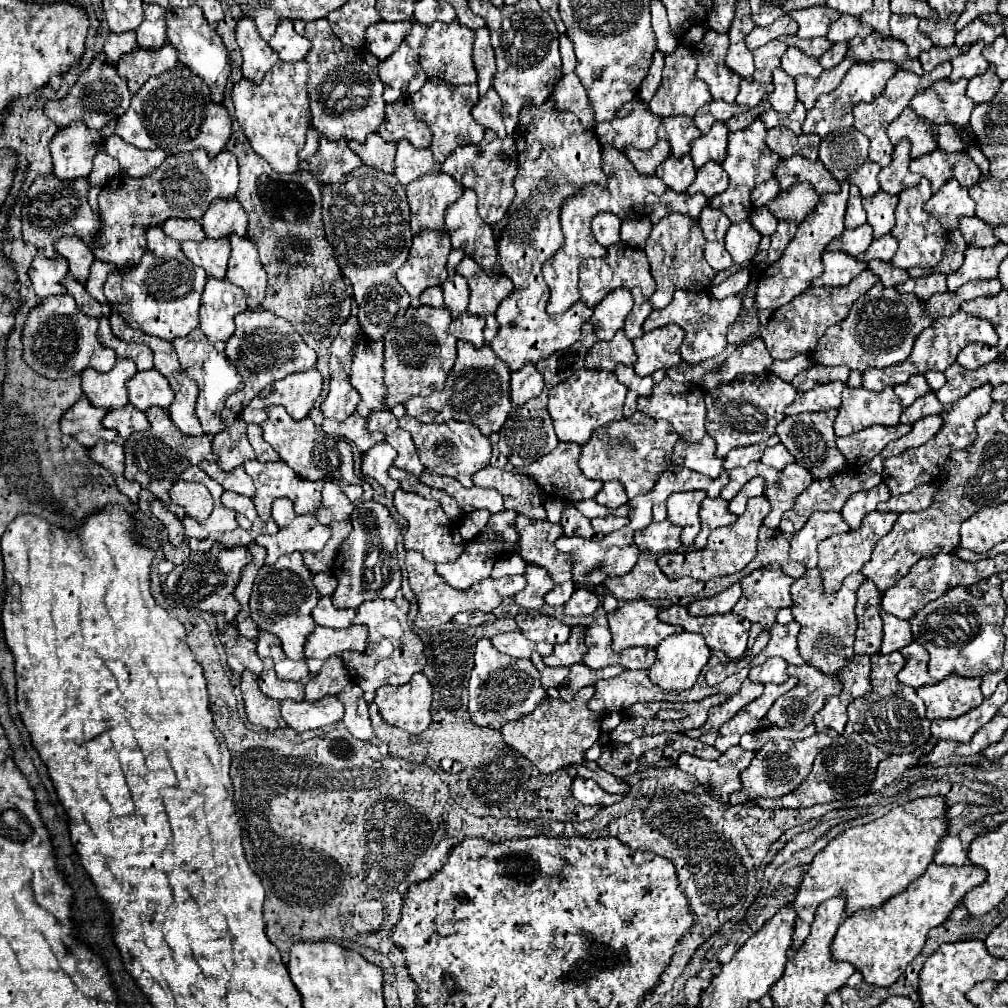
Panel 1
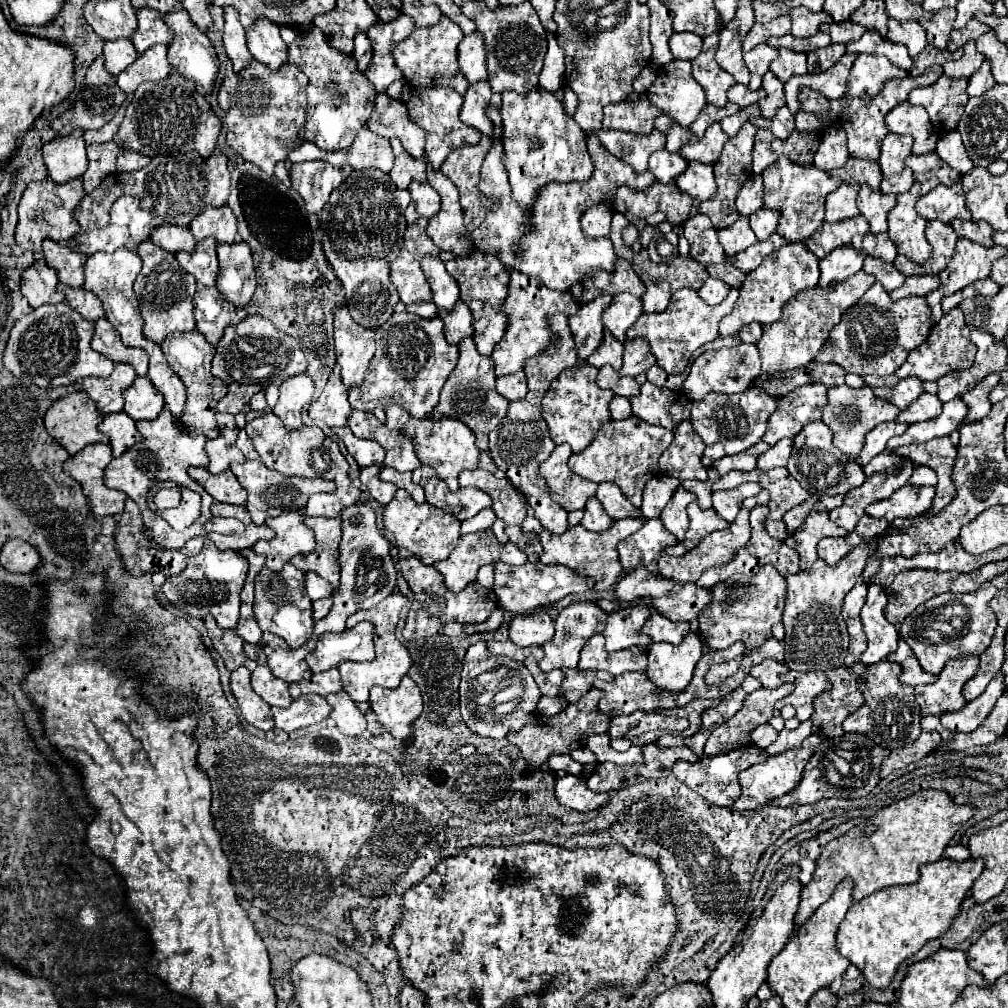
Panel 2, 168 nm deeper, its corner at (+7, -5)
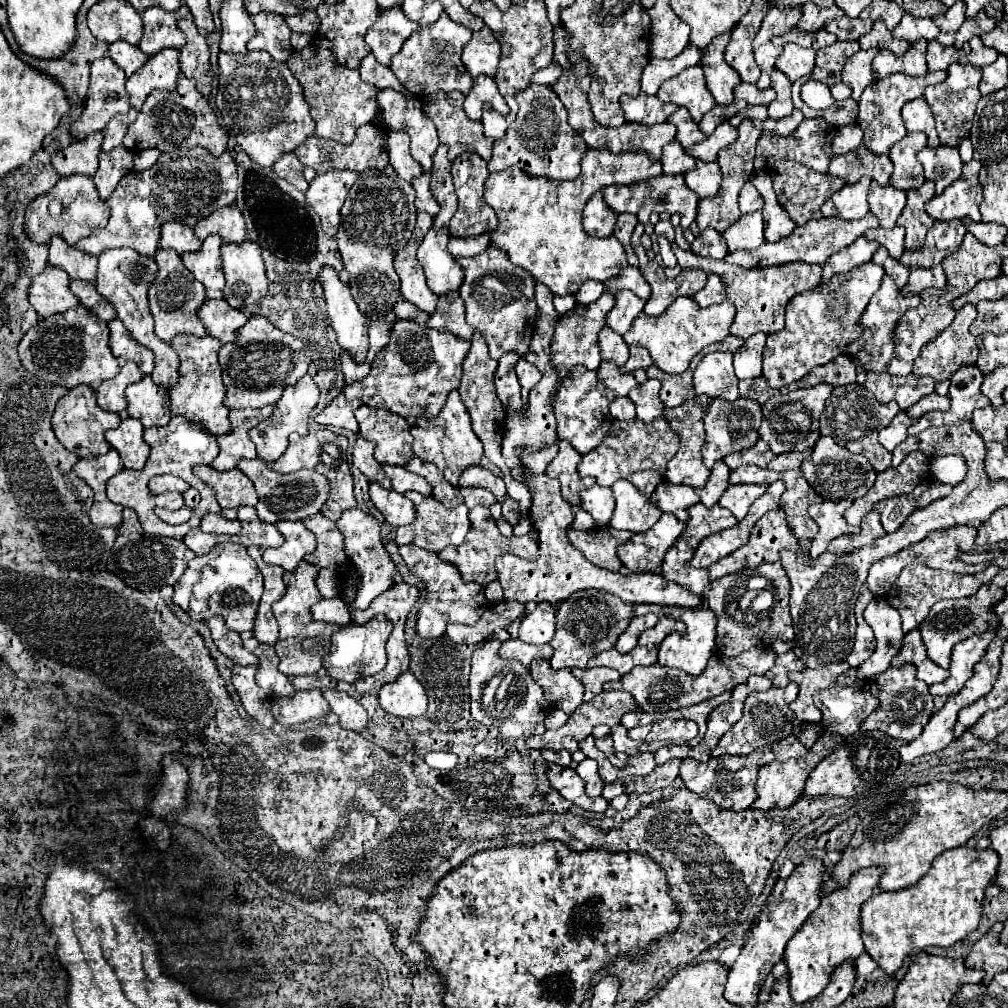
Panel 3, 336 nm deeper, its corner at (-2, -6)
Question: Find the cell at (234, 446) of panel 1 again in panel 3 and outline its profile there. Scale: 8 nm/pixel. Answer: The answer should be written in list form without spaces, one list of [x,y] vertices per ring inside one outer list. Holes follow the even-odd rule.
[[[231,410],[231,430],[225,436],[219,436],[219,456],[213,460],[215,470],[233,470],[241,458],[257,458],[255,444],[249,440],[249,430],[257,426],[251,420],[245,422],[243,410]]]

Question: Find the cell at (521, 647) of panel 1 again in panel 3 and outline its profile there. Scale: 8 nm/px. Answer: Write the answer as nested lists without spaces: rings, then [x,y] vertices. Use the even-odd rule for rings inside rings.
[[[507,640],[499,648],[501,658],[517,658],[523,666],[529,666],[533,658],[539,656],[539,646],[525,644],[521,640]]]

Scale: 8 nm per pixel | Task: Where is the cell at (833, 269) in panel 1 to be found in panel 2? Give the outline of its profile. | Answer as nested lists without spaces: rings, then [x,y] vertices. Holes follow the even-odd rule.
[[[852,245],[838,247],[830,251],[824,259],[820,259],[820,287],[828,287],[830,283],[840,283],[852,277],[862,269],[862,261],[866,255],[862,251],[856,251]]]

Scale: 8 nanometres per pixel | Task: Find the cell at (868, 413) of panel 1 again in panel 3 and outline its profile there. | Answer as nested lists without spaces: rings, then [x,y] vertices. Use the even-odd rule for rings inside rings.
[[[849,384],[849,386],[837,386],[833,388],[831,396],[825,402],[825,410],[821,412],[819,418],[819,436],[833,436],[843,448],[855,452],[855,454],[863,454],[877,472],[883,472],[885,468],[891,466],[891,452],[887,452],[879,440],[877,434],[881,428],[885,428],[893,416],[899,412],[897,402],[887,402],[887,404],[879,404],[873,394],[869,390],[865,390],[865,386],[861,384]]]

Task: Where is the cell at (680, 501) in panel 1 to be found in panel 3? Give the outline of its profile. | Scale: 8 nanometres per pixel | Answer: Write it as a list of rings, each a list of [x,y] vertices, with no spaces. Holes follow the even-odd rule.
[[[661,482],[655,488],[655,494],[657,494],[657,506],[663,512],[675,514],[677,520],[681,520],[681,522],[687,522],[687,518],[689,518],[687,508],[699,502],[695,488],[691,488],[691,486],[675,486],[671,482]]]

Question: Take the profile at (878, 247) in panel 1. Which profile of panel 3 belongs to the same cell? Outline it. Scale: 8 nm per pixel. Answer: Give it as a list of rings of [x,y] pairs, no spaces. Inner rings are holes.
[[[895,226],[895,228],[891,228],[891,230],[883,230],[883,228],[879,228],[877,232],[879,232],[877,242],[889,250],[889,256],[893,256],[893,258],[901,258],[903,250],[905,250],[905,246],[903,246],[905,228],[901,228],[901,226]]]

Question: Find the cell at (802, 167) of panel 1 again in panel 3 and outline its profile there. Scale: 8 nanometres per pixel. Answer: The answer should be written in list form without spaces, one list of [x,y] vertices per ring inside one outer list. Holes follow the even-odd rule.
[[[777,162],[777,166],[773,166],[769,174],[779,204],[785,208],[785,212],[791,216],[795,224],[805,224],[811,218],[821,218],[821,210],[819,210],[821,204],[839,188],[837,184],[843,184],[841,180],[831,178],[829,174],[817,174],[815,170],[809,170],[799,162]]]

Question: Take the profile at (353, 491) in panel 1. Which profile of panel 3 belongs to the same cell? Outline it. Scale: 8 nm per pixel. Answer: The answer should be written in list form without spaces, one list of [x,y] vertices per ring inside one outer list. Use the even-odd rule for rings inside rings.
[[[261,458],[255,460],[241,460],[239,468],[243,470],[243,474],[247,474],[259,494],[259,504],[257,514],[259,520],[263,522],[281,522],[281,520],[305,520],[313,514],[317,514],[321,510],[321,506],[325,504],[327,496],[329,496],[329,480],[315,472],[315,470],[297,470],[297,472],[289,472],[289,474],[281,474],[271,470]]]

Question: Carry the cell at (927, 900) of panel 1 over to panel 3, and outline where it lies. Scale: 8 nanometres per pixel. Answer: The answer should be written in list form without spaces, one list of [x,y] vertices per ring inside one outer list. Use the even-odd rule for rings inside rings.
[[[969,846],[951,848],[935,858],[931,870],[917,884],[897,890],[897,892],[879,892],[879,894],[871,896],[861,908],[861,922],[863,922],[861,938],[865,942],[865,950],[887,974],[893,974],[901,968],[901,964],[907,956],[911,956],[927,946],[947,948],[947,946],[953,946],[955,942],[963,940],[979,924],[979,918],[983,912],[985,888],[995,880],[997,866],[999,866],[999,856],[991,848],[987,848],[987,850],[977,850],[977,848],[969,848]]]

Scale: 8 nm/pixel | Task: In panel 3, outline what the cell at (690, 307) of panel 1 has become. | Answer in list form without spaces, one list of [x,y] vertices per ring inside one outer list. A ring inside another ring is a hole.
[[[677,298],[661,316],[647,316],[641,312],[633,326],[623,334],[623,340],[631,346],[643,346],[649,350],[653,362],[657,368],[669,374],[683,374],[689,368],[689,362],[695,354],[699,354],[705,346],[723,342],[729,336],[731,322],[735,318],[735,306],[733,302],[725,300],[717,306],[701,308],[693,298]]]

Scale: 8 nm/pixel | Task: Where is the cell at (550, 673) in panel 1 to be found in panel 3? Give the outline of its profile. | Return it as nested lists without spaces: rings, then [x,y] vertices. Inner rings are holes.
[[[533,660],[529,670],[533,680],[543,688],[549,704],[571,714],[583,702],[583,684],[571,674],[569,668],[553,670],[547,660]]]

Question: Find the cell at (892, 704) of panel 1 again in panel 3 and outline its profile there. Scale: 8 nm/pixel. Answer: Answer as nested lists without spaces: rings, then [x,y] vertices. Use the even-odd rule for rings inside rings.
[[[905,664],[901,668],[887,668],[883,674],[871,678],[871,694],[879,698],[879,710],[873,712],[865,720],[865,728],[883,730],[893,738],[903,738],[907,742],[915,740],[933,714],[933,696],[929,694],[929,686],[917,680],[917,670],[913,664]]]

